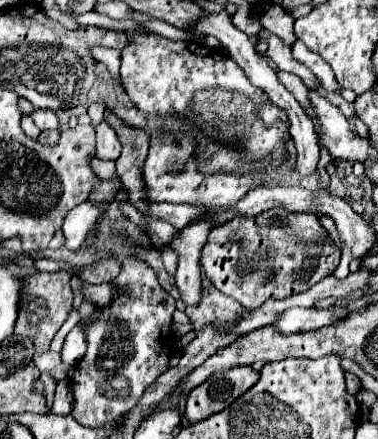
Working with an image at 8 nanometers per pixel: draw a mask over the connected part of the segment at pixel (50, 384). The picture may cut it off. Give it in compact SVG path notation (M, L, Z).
M42 372L40 375L40 379L42 380L45 386L45 398L47 402L47 406L50 409L54 402L54 394L57 382L51 377L48 372Z

